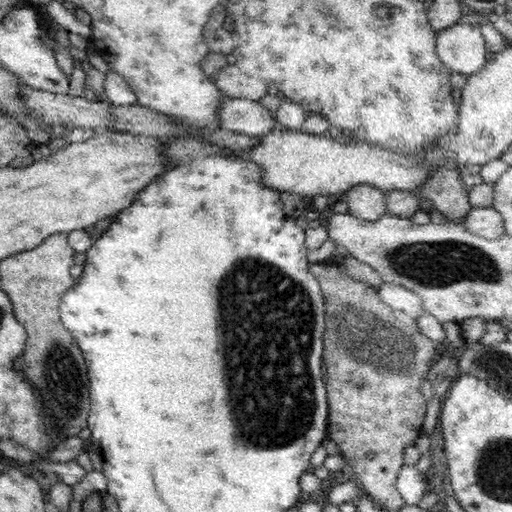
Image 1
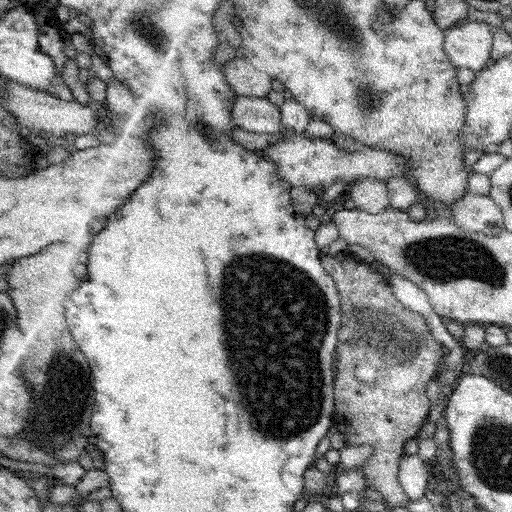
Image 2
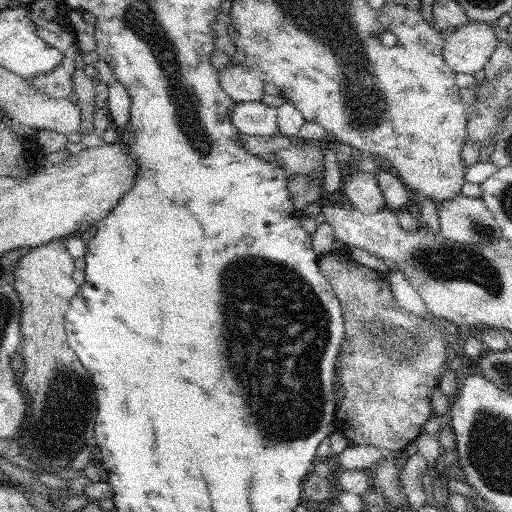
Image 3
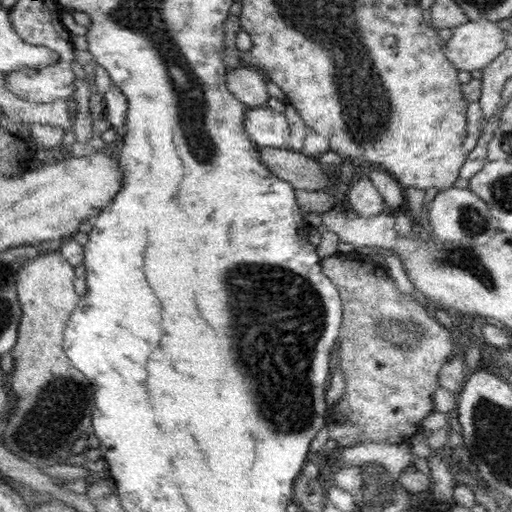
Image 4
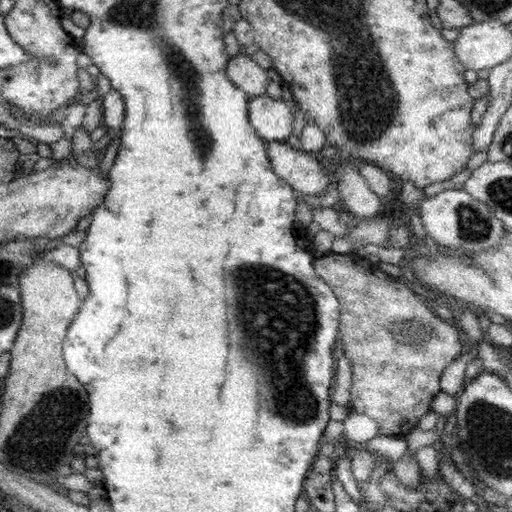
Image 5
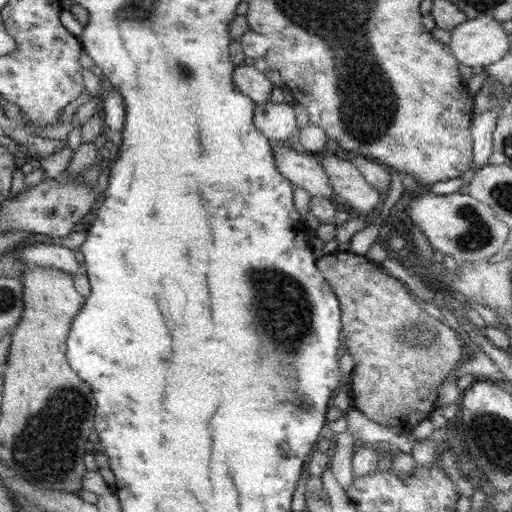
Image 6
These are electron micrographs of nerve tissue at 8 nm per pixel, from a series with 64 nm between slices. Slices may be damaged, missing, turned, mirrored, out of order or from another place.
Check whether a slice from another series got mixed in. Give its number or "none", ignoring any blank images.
none

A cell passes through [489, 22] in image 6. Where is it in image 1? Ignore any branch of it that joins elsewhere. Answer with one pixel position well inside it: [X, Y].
[463, 47]

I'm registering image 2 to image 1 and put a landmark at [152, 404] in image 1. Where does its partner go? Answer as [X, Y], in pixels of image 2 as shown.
[154, 401]

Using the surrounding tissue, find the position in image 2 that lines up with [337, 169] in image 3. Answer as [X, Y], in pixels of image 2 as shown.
[341, 171]

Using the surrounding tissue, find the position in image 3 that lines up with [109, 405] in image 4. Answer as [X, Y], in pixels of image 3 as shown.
[111, 412]

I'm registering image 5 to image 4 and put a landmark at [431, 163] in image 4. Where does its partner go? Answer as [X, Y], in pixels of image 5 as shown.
[431, 164]

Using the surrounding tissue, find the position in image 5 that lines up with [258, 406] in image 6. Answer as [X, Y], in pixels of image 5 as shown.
[257, 407]

